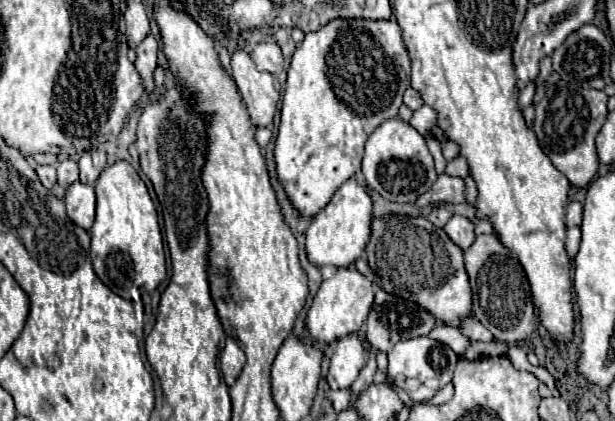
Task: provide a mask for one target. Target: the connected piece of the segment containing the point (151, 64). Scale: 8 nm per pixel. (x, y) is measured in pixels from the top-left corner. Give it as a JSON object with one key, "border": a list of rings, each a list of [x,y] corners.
{"border":[[[149,34],[137,48],[137,60],[135,60],[135,68],[137,74],[141,76],[143,82],[143,90],[147,94],[151,94],[155,90],[155,82],[153,82],[153,72],[157,68],[157,54],[159,54],[159,42],[155,40],[153,34]]]}

